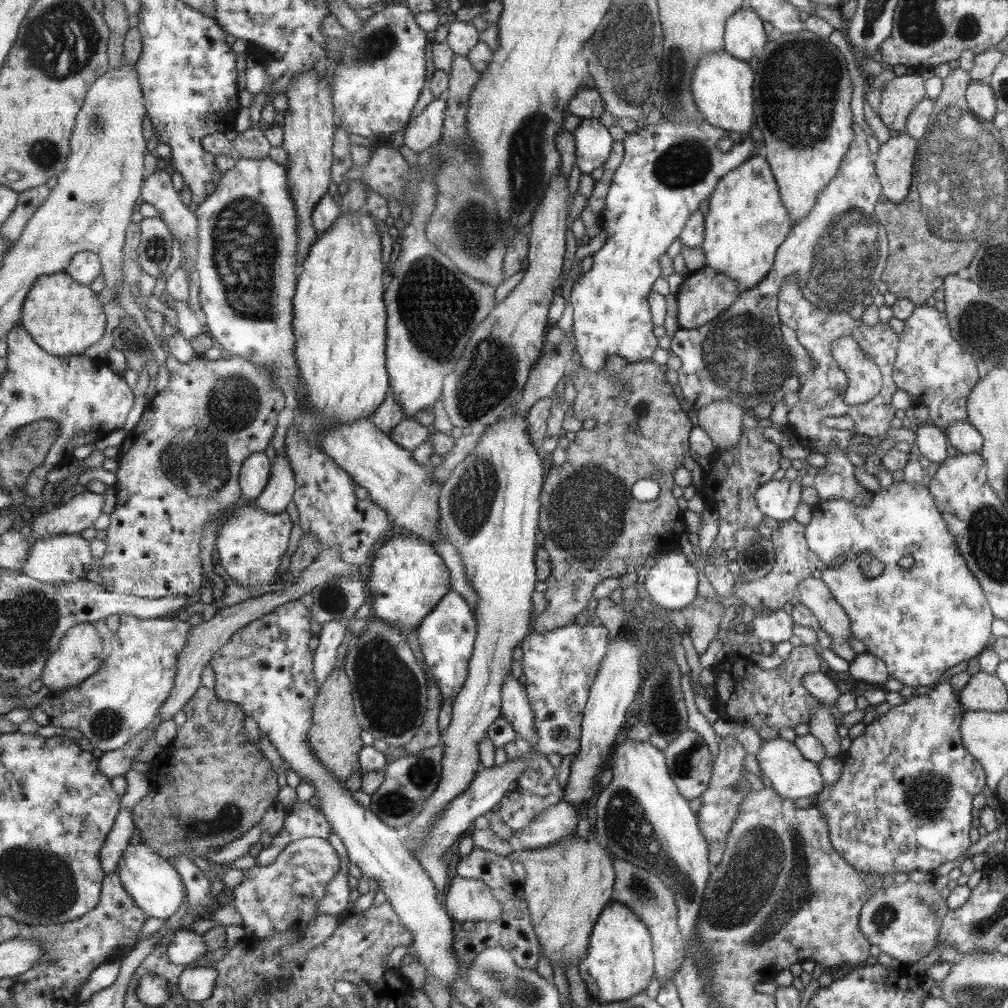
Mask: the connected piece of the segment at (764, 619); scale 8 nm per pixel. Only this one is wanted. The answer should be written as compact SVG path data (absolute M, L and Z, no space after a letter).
M782 608L764 612L752 618L751 639L758 642L767 640L772 645L783 642L792 635L793 623L792 618Z

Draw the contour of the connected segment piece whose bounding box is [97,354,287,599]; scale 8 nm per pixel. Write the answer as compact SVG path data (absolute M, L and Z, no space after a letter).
M230 354L219 360L207 360L203 356L193 358L189 364L181 364L177 362L171 355L169 362L173 364L173 370L170 373L170 382L164 390L158 393L144 411L139 424L127 433L125 440L119 446L120 467L116 472L117 481L115 489L117 493L117 507L111 514L111 526L107 529L105 544L107 551L104 557L98 563L97 570L101 574L103 588L111 592L119 594L135 595L141 598L159 599L169 595L187 594L192 597L197 596L203 591L207 574L203 572L201 566L201 536L203 536L203 526L207 521L221 522L230 510L243 503L244 494L242 492L242 484L240 483L240 472L244 460L255 452L264 452L265 448L271 445L275 430L277 430L277 414L285 408L286 395L281 393L279 389L275 389L273 377L267 369L253 365L251 361L245 360L242 356Z

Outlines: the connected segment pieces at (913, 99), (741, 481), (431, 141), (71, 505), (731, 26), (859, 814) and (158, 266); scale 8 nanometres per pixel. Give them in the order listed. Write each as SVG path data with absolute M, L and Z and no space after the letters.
M901 75L888 80L880 92L878 116L891 130L903 132L907 115L926 96L923 80L918 75Z
M741 428L739 442L735 446L717 452L714 450L710 456L711 467L702 476L700 490L696 492L703 496L706 509L713 510L719 515L719 524L715 544L727 550L734 546L734 532L742 528L756 529L764 516L755 504L756 491L762 484L771 480L773 472L779 470L779 448L767 442L761 432L764 428Z
M444 95L433 98L418 116L411 119L407 128L404 128L403 144L415 153L433 146L442 133L445 107Z
M86 491L79 493L66 504L46 516L41 516L31 522L35 540L43 536L57 533L82 533L93 526L104 514L105 497L103 494Z
M749 6L738 8L726 20L724 48L731 56L747 62L764 45L763 21Z
M948 680L935 683L928 693L924 695L912 694L897 705L892 706L885 714L878 714L874 719L864 726L863 734L850 740L849 748L845 751L846 757L842 762L840 776L834 783L824 783L824 787L813 798L812 806L821 810L825 816L829 838L835 852L853 868L871 875L906 874L913 870L919 872L933 871L939 864L955 860L957 856L963 855L963 850L971 844L969 842L969 830L971 830L971 800L975 794L981 792L983 784L986 783L986 776L983 776L982 765L978 760L961 746L961 722L963 708L958 703L958 697L954 689L950 687Z
M159 216L143 218L142 241L139 247L142 270L155 278L161 278L173 256L173 235L168 224Z

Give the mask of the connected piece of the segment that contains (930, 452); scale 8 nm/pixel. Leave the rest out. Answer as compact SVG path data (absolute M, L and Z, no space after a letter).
M915 423L913 427L915 434L915 446L921 456L930 462L941 462L946 457L948 442L946 435L939 428L931 426L931 423Z

